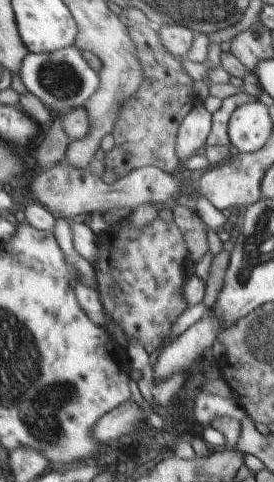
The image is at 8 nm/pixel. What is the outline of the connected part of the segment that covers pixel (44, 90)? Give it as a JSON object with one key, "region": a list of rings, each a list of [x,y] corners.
{"region":[[[75,44],[52,53],[28,53],[20,68],[20,77],[28,92],[37,96],[41,104],[51,112],[69,112],[83,107],[85,101],[98,89],[100,76],[85,61]]]}

